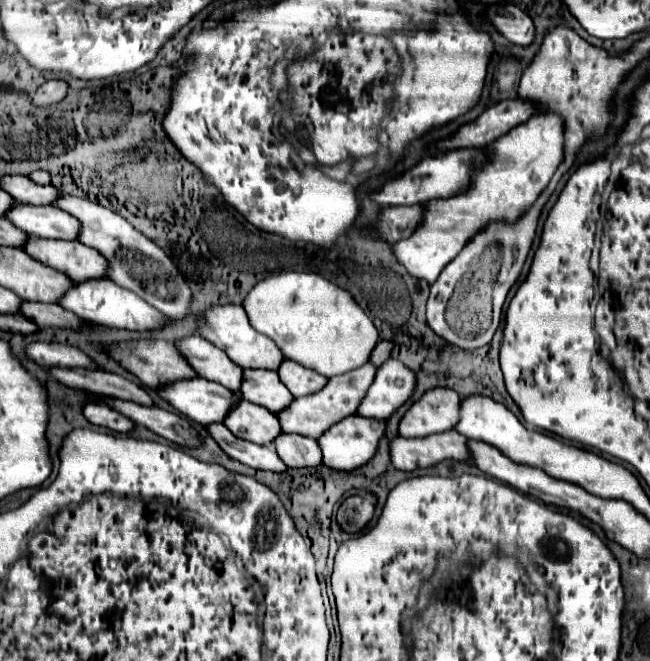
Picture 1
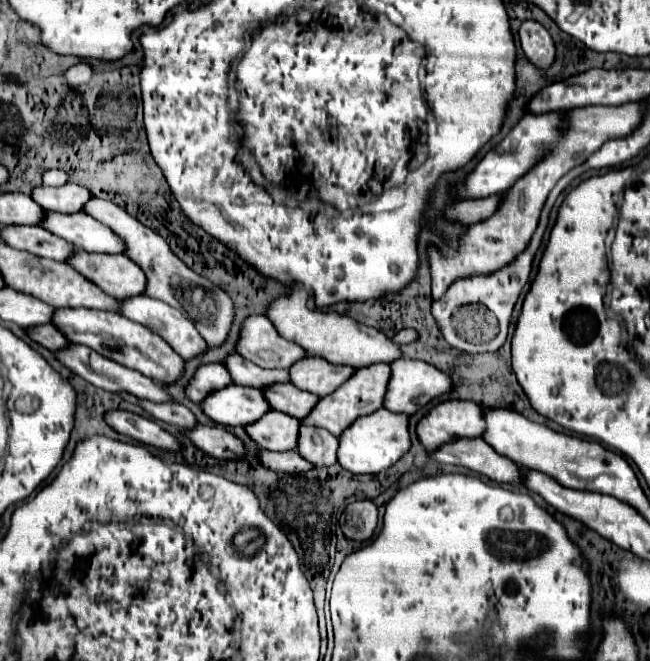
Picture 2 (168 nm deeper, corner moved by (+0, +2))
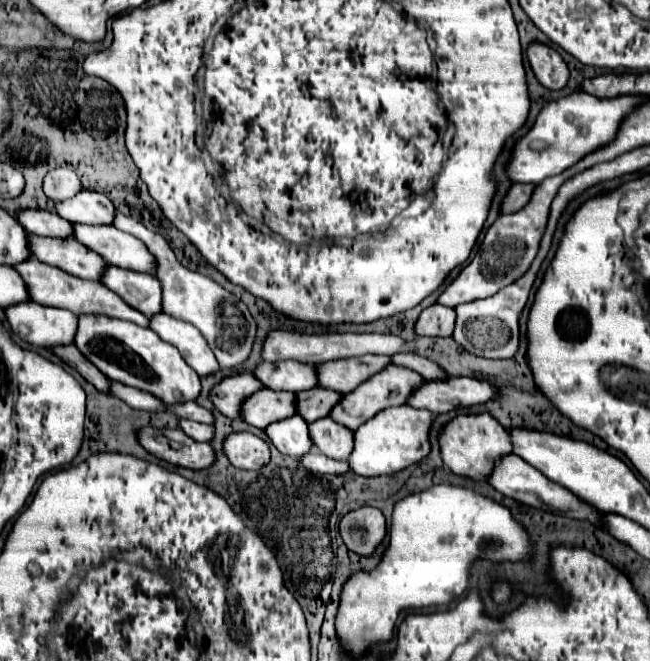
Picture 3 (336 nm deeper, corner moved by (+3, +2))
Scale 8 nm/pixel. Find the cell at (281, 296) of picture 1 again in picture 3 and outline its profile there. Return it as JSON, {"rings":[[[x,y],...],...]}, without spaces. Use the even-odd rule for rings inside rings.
{"rings":[[[411,351],[391,355],[391,363],[393,363],[393,365],[409,367],[409,369],[417,371],[419,375],[423,375],[425,379],[447,379],[447,373],[445,373],[437,363],[433,363],[433,361],[427,359],[427,357],[417,355],[417,353],[411,353]]]}

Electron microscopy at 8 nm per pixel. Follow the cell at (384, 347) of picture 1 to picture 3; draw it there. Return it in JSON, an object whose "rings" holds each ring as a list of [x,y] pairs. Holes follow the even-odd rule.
{"rings":[[[435,303],[419,315],[415,323],[415,333],[429,337],[451,337],[453,325],[455,325],[453,309]]]}

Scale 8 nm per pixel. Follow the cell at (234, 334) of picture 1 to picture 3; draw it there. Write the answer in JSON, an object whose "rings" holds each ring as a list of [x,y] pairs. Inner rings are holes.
{"rings":[[[271,329],[263,341],[261,357],[263,361],[275,363],[275,361],[303,361],[305,365],[317,365],[325,363],[331,359],[343,359],[343,357],[359,357],[367,353],[377,353],[377,355],[393,355],[397,351],[403,351],[405,341],[387,333],[387,335],[377,335],[377,333],[297,333],[297,331],[285,331],[285,329]]]}

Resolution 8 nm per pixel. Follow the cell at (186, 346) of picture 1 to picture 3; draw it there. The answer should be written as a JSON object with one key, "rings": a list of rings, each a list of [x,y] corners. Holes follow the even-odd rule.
{"rings":[[[277,361],[277,363],[259,363],[253,369],[253,375],[273,391],[303,391],[317,385],[313,365],[303,365],[299,361]]]}

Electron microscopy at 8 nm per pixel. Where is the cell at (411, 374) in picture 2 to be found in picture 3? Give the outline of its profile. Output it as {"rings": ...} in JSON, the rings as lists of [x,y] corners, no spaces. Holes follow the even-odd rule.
{"rings":[[[449,377],[421,383],[407,399],[407,405],[427,409],[431,413],[447,413],[457,407],[471,407],[495,397],[495,389],[487,381],[471,377]]]}

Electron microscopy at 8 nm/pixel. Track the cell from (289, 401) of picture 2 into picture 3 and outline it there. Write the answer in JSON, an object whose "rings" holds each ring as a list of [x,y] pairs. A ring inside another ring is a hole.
{"rings":[[[321,387],[299,391],[299,393],[295,393],[297,415],[301,415],[307,423],[313,423],[321,417],[327,417],[329,409],[333,409],[333,405],[339,399],[341,399],[339,393],[329,391],[329,389],[321,389]]]}

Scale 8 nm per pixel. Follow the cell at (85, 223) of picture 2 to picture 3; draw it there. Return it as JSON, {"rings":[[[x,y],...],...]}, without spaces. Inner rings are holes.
{"rings":[[[73,225],[73,237],[85,247],[99,253],[109,265],[145,271],[155,275],[155,259],[145,245],[129,233],[115,229],[113,225]]]}

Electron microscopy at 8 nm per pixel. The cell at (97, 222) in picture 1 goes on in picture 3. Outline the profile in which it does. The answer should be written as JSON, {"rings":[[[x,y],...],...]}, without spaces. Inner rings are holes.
{"rings":[[[117,211],[113,225],[117,229],[141,239],[145,243],[145,247],[149,249],[149,253],[153,257],[157,257],[155,259],[157,261],[157,279],[159,279],[161,289],[163,289],[165,313],[173,313],[173,317],[181,317],[183,321],[193,323],[201,331],[205,341],[209,343],[211,351],[215,353],[215,357],[223,369],[241,365],[247,359],[247,355],[251,353],[251,345],[255,339],[255,321],[253,321],[251,313],[247,311],[245,303],[241,303],[233,293],[229,293],[227,289],[217,285],[213,279],[183,267],[175,259],[175,253],[171,251],[169,243],[159,233],[149,231],[143,223],[139,223],[131,217],[125,217],[123,213]]]}

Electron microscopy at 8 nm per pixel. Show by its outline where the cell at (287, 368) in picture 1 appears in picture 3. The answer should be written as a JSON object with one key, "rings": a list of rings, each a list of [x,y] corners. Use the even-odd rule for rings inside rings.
{"rings":[[[361,355],[361,357],[327,361],[321,365],[315,365],[317,385],[345,395],[389,363],[391,361],[387,355]]]}

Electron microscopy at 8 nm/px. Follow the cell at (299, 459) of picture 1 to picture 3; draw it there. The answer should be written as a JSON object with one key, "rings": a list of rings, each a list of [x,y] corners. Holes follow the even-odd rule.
{"rings":[[[317,419],[309,423],[309,437],[313,447],[329,459],[347,461],[353,451],[353,433],[343,425],[337,425],[333,419]]]}

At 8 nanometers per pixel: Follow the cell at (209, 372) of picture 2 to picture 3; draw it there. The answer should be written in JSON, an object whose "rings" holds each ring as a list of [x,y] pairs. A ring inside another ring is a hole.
{"rings":[[[237,373],[221,379],[209,391],[209,401],[221,415],[237,419],[237,405],[241,405],[241,401],[249,397],[249,393],[255,393],[255,389],[261,387],[263,385],[251,373]]]}

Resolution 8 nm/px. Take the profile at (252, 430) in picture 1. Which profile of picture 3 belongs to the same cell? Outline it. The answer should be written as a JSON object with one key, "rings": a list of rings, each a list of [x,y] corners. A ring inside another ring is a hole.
{"rings":[[[291,415],[287,419],[281,419],[265,429],[269,441],[283,453],[291,457],[301,457],[309,453],[311,441],[309,441],[309,431],[307,423],[299,415]]]}

